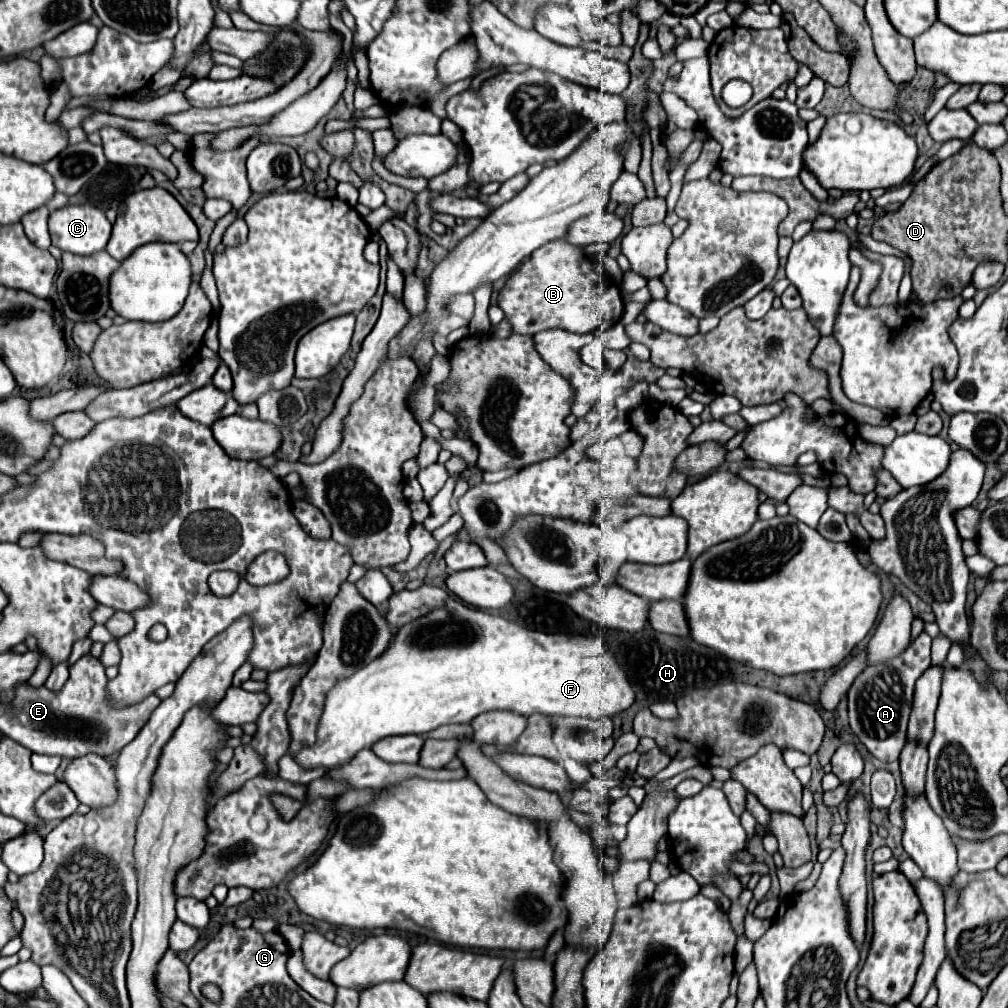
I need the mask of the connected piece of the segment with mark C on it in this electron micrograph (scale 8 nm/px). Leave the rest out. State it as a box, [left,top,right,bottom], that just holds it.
[49,204,111,256]

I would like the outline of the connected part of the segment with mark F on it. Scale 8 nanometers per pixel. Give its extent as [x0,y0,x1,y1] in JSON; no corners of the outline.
[293,598,635,768]

